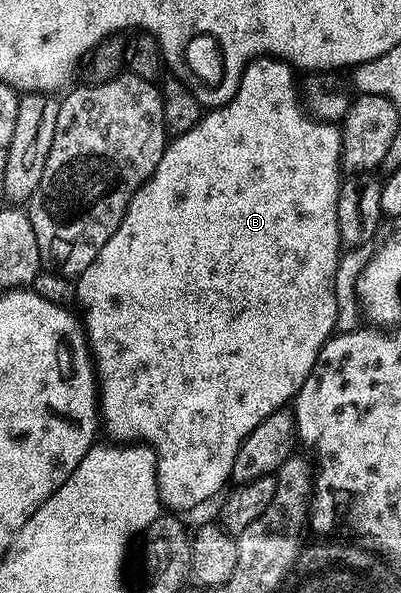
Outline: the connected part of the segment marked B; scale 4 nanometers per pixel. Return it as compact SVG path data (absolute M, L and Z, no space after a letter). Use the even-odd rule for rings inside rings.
M261 56L250 62L240 78L236 95L227 104L209 109L190 132L175 135L165 145L158 168L130 200L118 232L106 240L90 268L75 279L76 300L79 309L84 309L82 325L96 371L98 418L103 433L105 430L116 444L143 444L155 450L160 501L172 512L192 510L225 489L224 481L231 479L234 456L238 456L238 448L246 436L270 412L295 399L306 380L308 367L314 364L316 351L324 347L326 336L334 330L332 280L342 257L338 236L338 192L342 181L340 132L335 125L319 121L301 109L298 82L292 79L292 74L293 67L279 58Z

